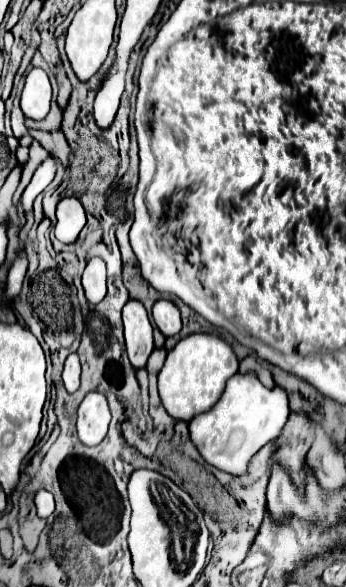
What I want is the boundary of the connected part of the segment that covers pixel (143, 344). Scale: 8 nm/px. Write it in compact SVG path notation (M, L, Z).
M129 300L123 308L125 348L133 368L145 368L149 354L153 352L153 326L147 310L141 302Z

